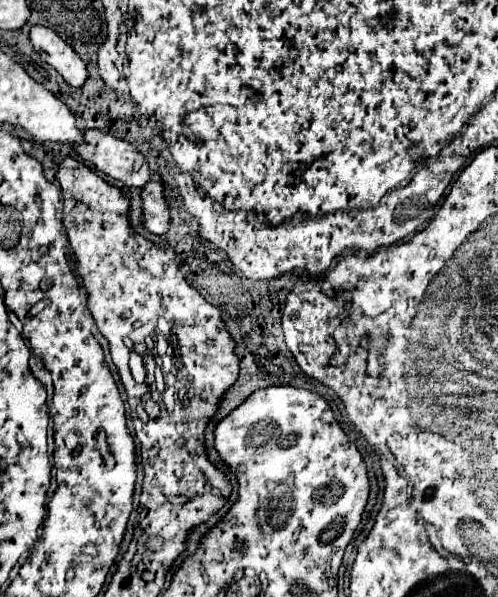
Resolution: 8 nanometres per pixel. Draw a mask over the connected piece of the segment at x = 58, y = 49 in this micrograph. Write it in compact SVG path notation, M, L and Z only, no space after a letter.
M33 25L29 31L29 39L35 51L41 55L41 59L55 67L71 87L81 87L85 83L85 61L53 29Z

